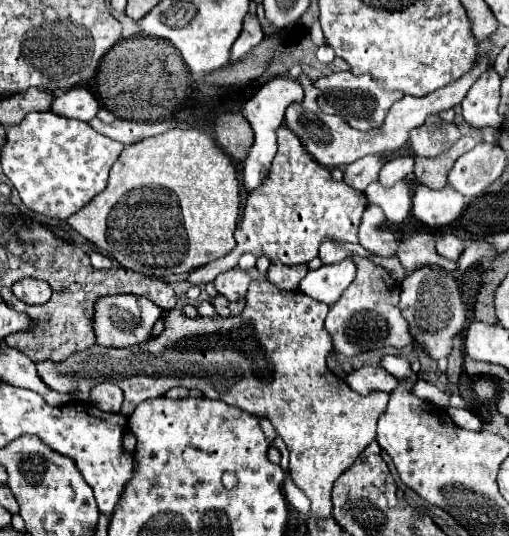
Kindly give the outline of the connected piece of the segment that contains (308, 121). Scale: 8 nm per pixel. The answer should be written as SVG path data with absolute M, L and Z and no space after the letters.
M484 53L484 55L478 55L474 67L462 75L462 79L456 79L454 83L450 83L448 87L442 87L442 89L436 89L432 91L430 95L424 95L424 97L410 97L410 95L404 95L402 99L396 101L388 115L386 115L386 121L380 129L372 129L370 133L360 133L356 129L352 129L344 119L340 117L334 117L334 115L328 115L320 109L318 105L318 95L320 91L314 87L314 83L302 73L298 77L298 83L302 85L304 89L304 99L302 103L292 103L288 109L286 109L286 115L284 115L284 123L286 127L290 127L298 139L304 143L306 151L324 167L342 167L342 165L348 165L356 159L362 159L366 155L374 155L374 153L392 153L396 149L400 149L406 141L408 141L408 133L414 129L414 127L420 127L428 115L432 113L440 113L440 111L446 111L446 109L452 109L456 105L462 103L462 99L466 97L468 89L478 81L478 77L482 73L486 73L488 69L492 67L490 63L490 57Z

